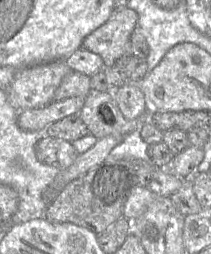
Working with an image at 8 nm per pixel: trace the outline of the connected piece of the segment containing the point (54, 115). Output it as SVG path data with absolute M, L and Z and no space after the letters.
M83 97L65 98L44 108L20 111L17 118L18 126L24 131L44 134L52 123L70 115L80 114L85 101L86 98Z

